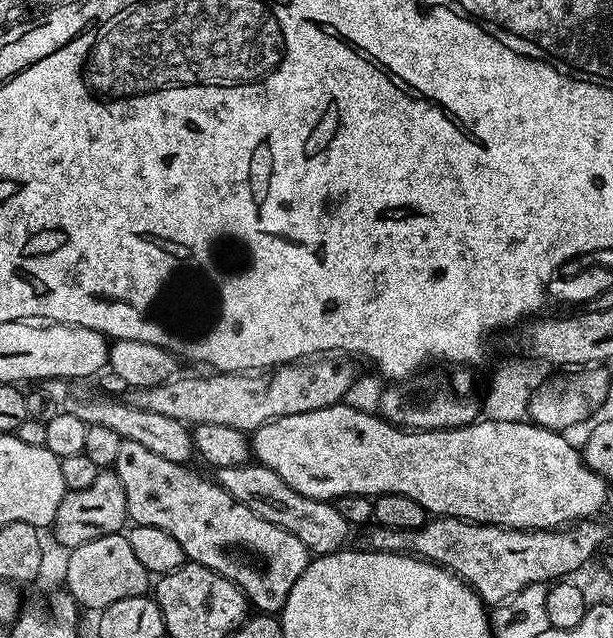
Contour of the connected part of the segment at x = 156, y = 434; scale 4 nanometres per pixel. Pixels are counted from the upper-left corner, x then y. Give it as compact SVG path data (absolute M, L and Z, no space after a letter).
M48 379L45 380L44 390L48 397L58 402L59 408L84 421L87 427L103 427L112 429L121 439L137 441L144 445L144 449L156 453L159 457L165 457L173 463L189 464L190 458L195 458L194 437L191 428L187 424L176 421L172 417L164 417L164 413L152 413L148 409L140 409L132 406L131 403L121 401L116 397L109 397L104 393L93 393L89 395L81 391L81 386L75 385L69 379Z

